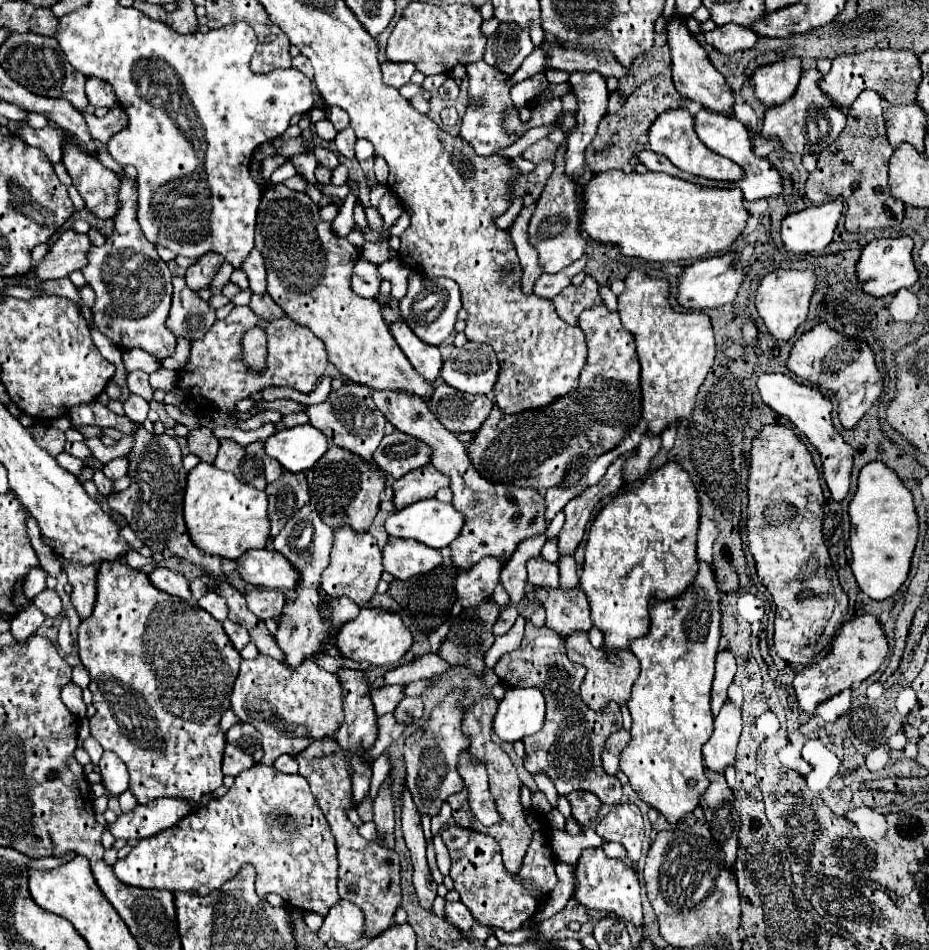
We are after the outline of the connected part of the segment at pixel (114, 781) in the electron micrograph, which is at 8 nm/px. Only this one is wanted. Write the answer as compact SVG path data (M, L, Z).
M104 751L98 767L100 767L100 773L102 773L102 781L104 781L104 785L110 793L120 795L128 789L128 769L116 753Z

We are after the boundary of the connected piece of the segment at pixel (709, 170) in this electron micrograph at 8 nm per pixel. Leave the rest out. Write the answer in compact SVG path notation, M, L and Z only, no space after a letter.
M680 107L674 111L662 113L654 125L648 131L650 137L650 149L656 153L666 155L678 169L704 177L704 179L716 179L716 181L740 181L744 177L744 169L736 165L734 161L710 151L702 141L698 141L696 129L694 129L694 115L688 111L688 107Z

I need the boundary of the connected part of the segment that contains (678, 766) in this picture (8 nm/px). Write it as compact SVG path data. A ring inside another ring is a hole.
M698 559L698 573L692 585L678 597L658 601L650 605L650 629L644 637L630 641L630 651L640 659L642 673L636 679L628 709L632 715L630 743L620 753L620 771L628 777L636 795L650 807L658 809L670 823L678 823L694 807L698 807L698 797L708 787L704 773L702 745L712 733L712 713L710 713L710 687L714 679L714 659L720 641L720 591L714 571L706 561Z

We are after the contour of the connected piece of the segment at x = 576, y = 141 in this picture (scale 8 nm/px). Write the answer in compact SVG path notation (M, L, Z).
M574 71L574 73L570 73L570 79L568 81L572 83L572 93L578 97L578 111L576 111L576 127L572 129L572 133L570 133L568 141L566 141L564 173L566 173L566 177L574 179L578 175L578 171L584 169L584 165L586 165L584 163L584 151L590 145L590 141L594 139L594 135L596 135L596 129L598 129L600 119L608 111L610 93L606 89L604 77L598 77L598 73L580 73L580 71Z

